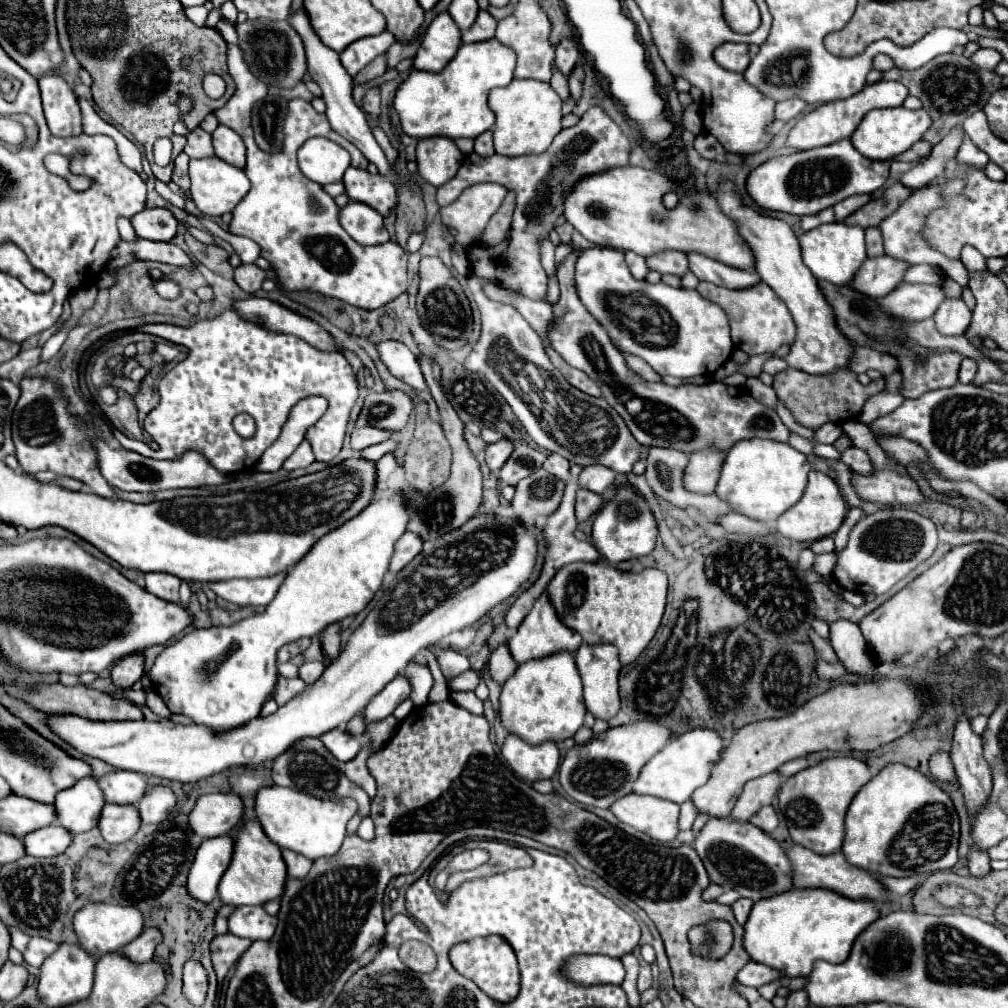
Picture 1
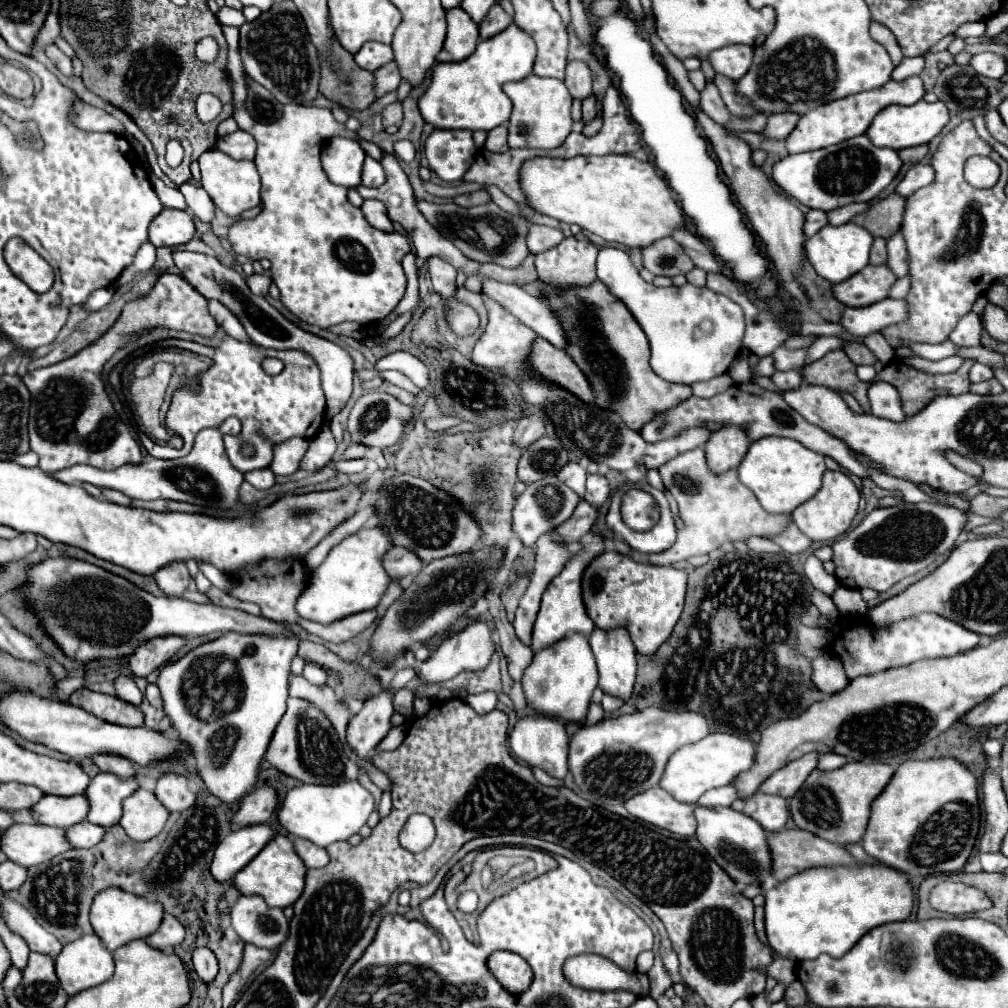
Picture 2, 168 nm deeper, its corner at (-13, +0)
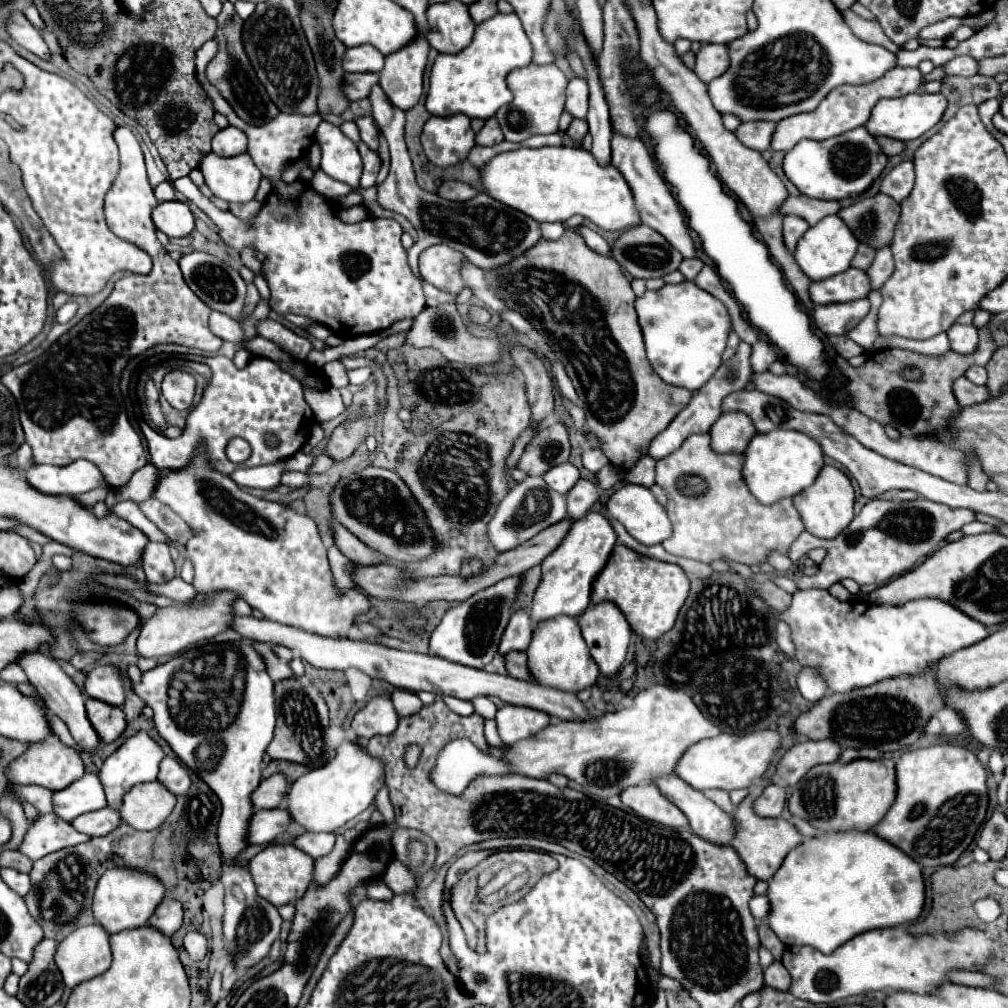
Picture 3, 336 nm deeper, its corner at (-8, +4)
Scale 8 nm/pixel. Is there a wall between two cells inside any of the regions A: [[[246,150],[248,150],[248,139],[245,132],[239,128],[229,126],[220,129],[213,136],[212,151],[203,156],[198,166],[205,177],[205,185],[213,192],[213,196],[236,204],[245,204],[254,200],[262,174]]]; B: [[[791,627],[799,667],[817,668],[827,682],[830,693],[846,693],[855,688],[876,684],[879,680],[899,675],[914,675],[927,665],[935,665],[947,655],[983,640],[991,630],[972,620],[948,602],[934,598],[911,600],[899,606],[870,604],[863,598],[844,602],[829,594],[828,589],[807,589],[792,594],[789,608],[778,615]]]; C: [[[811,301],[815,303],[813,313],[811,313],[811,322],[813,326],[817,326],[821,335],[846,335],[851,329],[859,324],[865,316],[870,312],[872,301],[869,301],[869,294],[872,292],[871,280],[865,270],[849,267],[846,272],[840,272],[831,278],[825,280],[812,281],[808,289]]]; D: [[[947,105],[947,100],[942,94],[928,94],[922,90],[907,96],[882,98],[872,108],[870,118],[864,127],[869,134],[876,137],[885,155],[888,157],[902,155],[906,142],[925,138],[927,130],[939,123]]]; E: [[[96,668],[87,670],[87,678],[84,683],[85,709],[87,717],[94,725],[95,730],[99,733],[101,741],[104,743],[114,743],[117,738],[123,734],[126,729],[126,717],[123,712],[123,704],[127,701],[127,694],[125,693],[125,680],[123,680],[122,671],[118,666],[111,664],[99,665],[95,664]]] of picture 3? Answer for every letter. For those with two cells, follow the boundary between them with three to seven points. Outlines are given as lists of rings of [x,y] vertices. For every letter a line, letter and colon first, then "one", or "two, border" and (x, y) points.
A: two, border (211, 151), (224, 156), (245, 153)
B: one
C: two, border (867, 298), (862, 297), (851, 301), (815, 305)
D: two, border (876, 137), (890, 137), (904, 143)
E: two, border (86, 696), (88, 695), (111, 705), (121, 707)

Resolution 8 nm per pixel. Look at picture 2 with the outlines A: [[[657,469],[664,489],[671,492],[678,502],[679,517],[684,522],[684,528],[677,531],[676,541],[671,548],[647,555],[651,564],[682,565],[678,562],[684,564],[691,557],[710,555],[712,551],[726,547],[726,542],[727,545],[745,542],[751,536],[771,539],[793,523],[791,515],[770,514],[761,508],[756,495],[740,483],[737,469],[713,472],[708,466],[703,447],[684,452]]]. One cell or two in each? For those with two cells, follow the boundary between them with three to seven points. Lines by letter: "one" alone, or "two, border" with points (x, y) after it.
A: one

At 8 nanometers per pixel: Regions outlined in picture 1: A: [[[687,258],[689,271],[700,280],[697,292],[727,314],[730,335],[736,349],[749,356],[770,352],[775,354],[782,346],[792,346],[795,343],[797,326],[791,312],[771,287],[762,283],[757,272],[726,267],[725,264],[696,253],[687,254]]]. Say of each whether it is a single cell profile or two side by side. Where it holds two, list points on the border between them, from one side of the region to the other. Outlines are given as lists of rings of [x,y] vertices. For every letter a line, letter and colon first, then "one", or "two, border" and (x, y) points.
A: two, border (700, 281), (709, 281), (716, 285), (736, 290), (752, 287), (759, 282), (761, 283)

